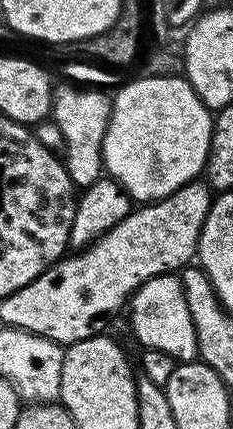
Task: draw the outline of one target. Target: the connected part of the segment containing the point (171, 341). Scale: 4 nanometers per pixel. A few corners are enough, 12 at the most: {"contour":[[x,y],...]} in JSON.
{"contour":[[176,273],[133,291],[128,310],[145,350],[197,358],[195,324]]}

